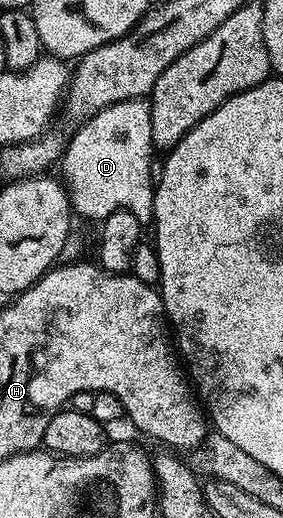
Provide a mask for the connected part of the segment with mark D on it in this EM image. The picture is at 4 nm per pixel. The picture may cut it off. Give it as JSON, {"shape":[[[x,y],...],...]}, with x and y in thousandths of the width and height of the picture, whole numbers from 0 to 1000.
{"shape":[[[509,189],[473,193],[431,193],[417,201],[389,201],[360,208],[329,228],[279,237],[265,245],[254,266],[237,268],[226,284],[219,322],[219,349],[240,369],[240,382],[254,388],[254,403],[272,415],[314,421],[336,432],[364,431],[403,409],[442,405],[473,417],[502,432],[537,429],[544,409],[544,320],[537,328],[537,241],[530,224],[537,207]]]}

